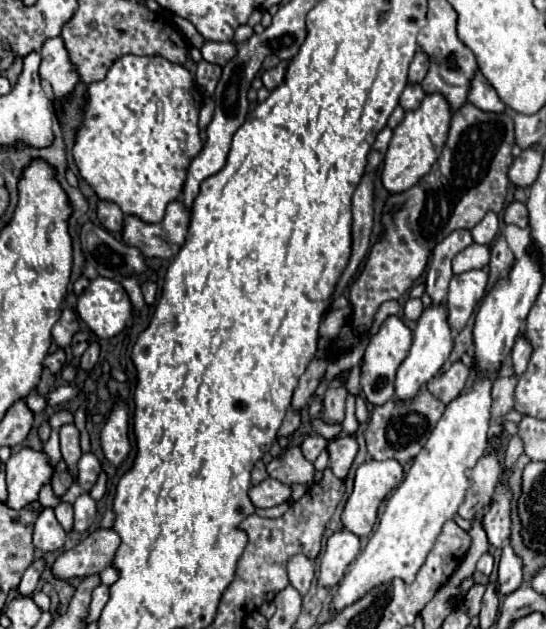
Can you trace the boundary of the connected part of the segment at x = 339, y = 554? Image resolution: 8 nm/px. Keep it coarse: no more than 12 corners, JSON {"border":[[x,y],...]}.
{"border":[[349,530],[329,536],[321,556],[319,586],[341,582],[359,554],[359,538]]}

